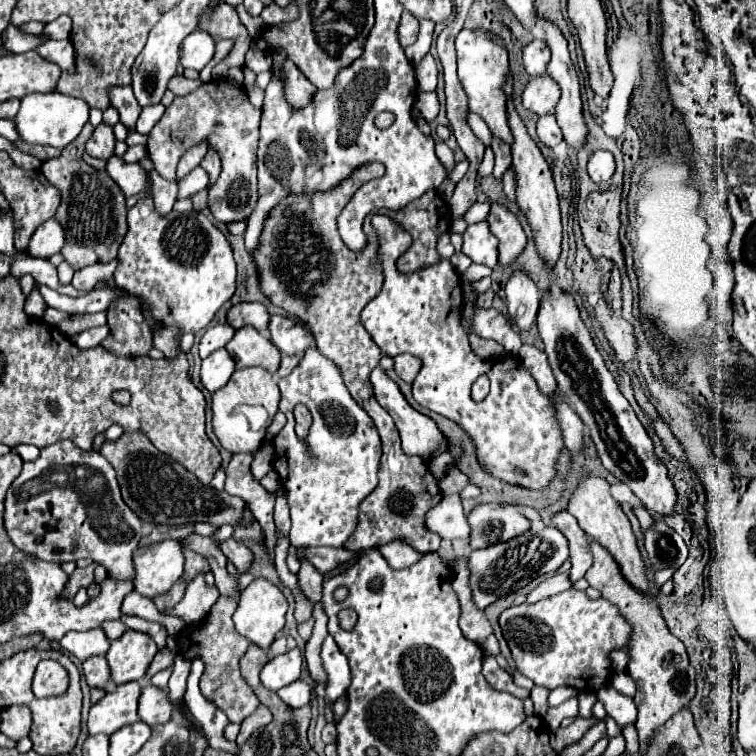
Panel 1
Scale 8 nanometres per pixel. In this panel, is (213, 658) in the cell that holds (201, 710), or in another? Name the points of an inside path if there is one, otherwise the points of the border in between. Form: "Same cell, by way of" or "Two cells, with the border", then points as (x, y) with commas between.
Two cells, with the border (191, 660), (201, 658), (204, 661), (204, 673), (202, 673), (199, 680), (200, 691), (209, 702), (219, 707), (231, 722)

